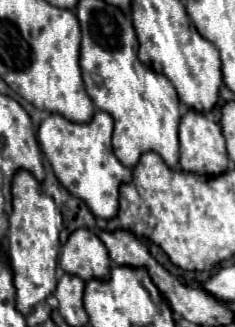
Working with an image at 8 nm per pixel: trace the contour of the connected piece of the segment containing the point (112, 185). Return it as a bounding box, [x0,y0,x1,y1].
[38,110,132,220]

